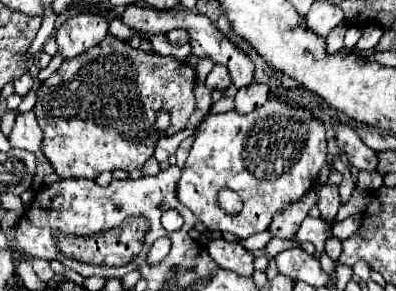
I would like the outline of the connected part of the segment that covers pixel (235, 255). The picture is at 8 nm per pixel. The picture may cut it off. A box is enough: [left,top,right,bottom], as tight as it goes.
[208,239,254,275]

